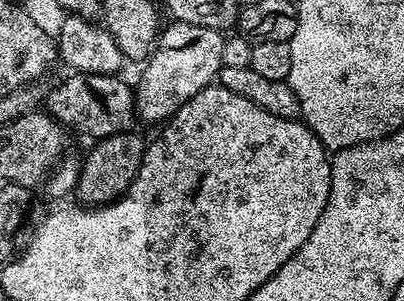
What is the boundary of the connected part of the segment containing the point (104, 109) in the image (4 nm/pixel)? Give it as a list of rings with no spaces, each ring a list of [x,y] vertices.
[[[71,72],[69,76],[67,81],[60,82],[44,97],[45,112],[59,125],[67,130],[87,133],[90,139],[129,133],[135,128],[134,91],[131,82],[121,81],[121,76],[110,74]]]

